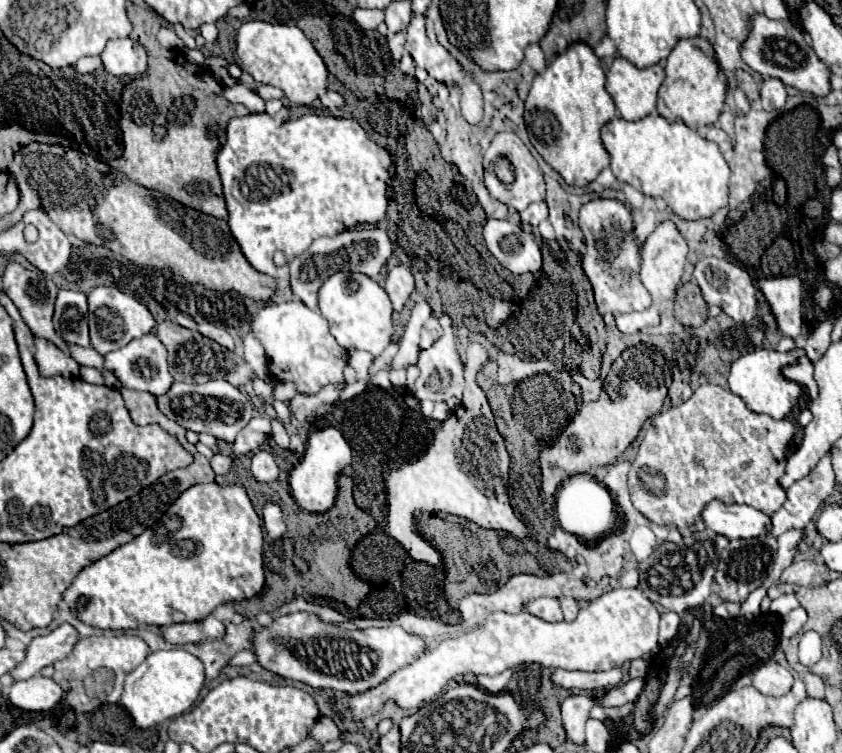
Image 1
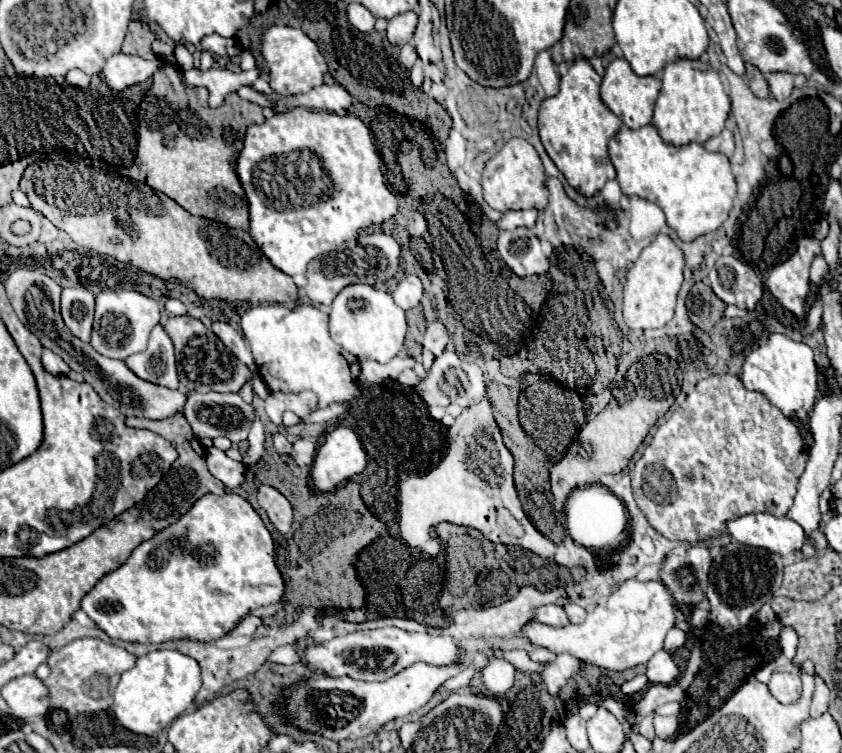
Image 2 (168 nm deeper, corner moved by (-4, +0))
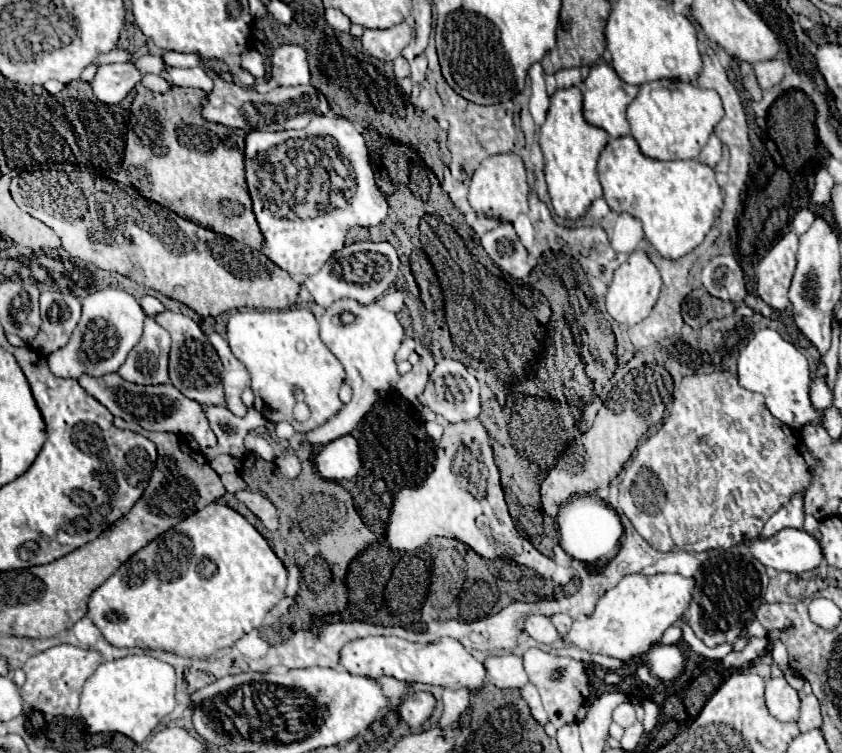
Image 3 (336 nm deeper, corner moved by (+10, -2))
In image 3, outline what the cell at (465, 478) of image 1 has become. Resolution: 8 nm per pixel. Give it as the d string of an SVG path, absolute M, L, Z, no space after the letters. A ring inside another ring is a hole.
M480 420L446 426L440 444L436 446L436 462L428 478L418 486L402 488L394 496L386 536L394 550L406 552L422 548L434 536L456 538L468 544L482 558L510 558L516 564L534 570L542 578L550 578L556 568L554 560L540 554L524 536L518 534L504 502L490 438ZM492 492L498 492L498 504L494 498L488 498L494 496Z

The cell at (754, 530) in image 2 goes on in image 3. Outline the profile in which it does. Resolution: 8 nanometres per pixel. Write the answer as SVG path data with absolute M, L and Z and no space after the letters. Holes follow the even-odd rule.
M784 528L776 536L768 540L744 540L752 550L752 556L760 560L764 566L772 566L776 570L802 574L818 568L824 560L822 546L818 540L804 530Z

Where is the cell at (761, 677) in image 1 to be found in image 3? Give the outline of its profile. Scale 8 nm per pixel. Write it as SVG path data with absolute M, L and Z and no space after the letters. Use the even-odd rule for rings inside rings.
M768 678L766 706L776 720L796 722L800 714L800 696L784 678Z

